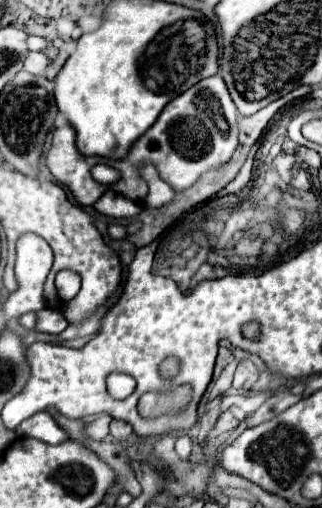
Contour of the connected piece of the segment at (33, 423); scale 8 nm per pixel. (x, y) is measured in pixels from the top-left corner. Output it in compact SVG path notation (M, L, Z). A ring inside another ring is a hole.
M46 411L36 413L30 419L26 419L24 423L20 423L16 429L16 435L18 437L36 437L36 439L40 439L44 443L52 443L52 445L68 439L68 433L62 427L58 427L58 423Z

